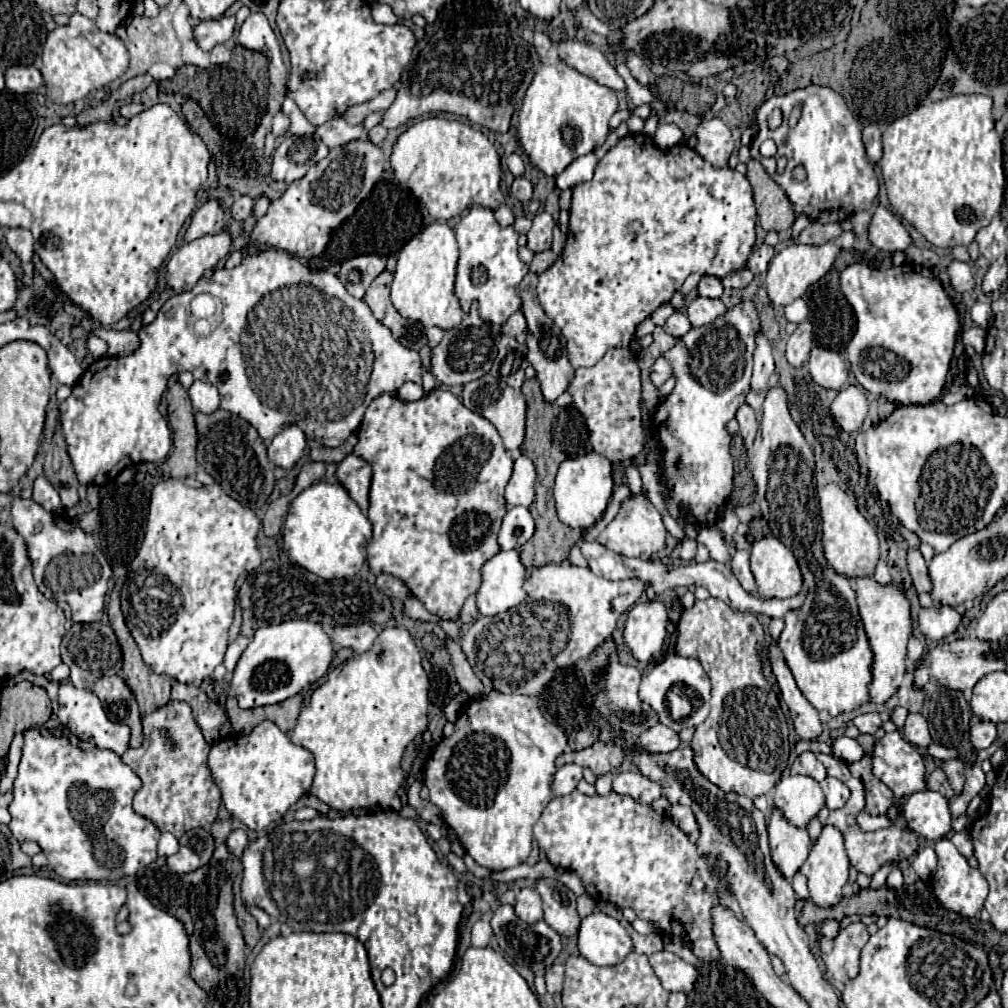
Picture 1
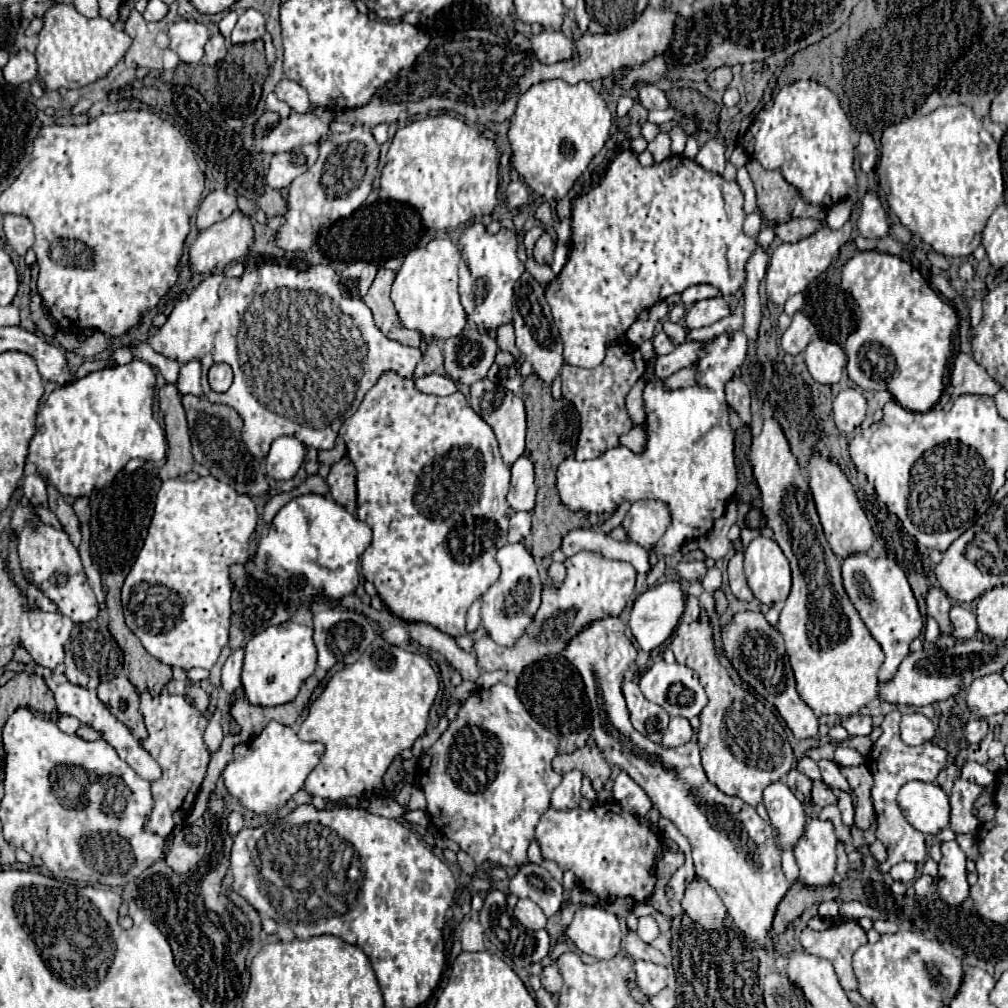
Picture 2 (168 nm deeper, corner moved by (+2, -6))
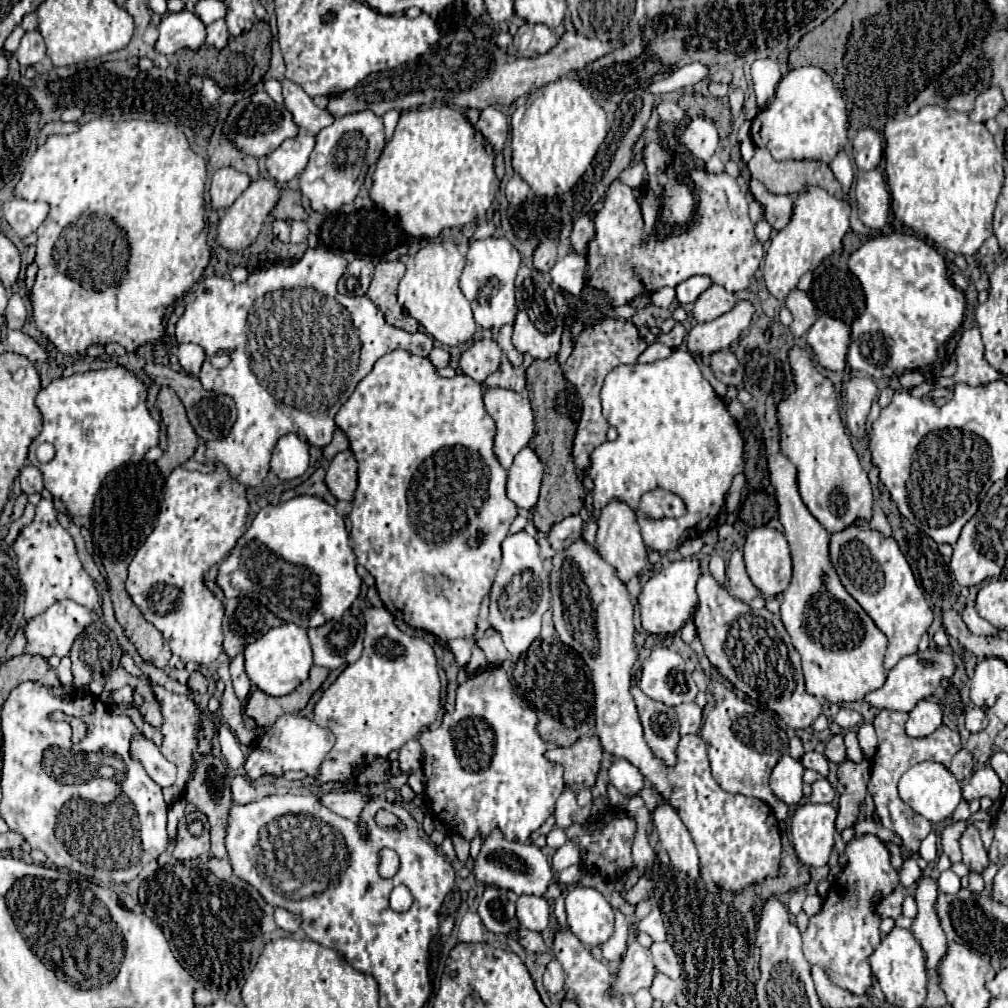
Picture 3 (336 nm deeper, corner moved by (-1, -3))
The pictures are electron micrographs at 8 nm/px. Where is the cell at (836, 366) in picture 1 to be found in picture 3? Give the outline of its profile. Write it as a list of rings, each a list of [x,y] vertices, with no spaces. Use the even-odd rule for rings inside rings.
[[[820,316],[808,330],[806,342],[814,352],[816,362],[832,372],[844,372],[846,350],[850,344],[850,328],[830,316]]]

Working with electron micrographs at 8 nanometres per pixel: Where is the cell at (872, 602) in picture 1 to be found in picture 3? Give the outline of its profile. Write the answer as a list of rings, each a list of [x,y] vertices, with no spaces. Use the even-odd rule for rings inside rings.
[[[858,522],[850,526],[850,530],[830,536],[830,556],[846,592],[864,608],[864,612],[888,638],[890,644],[884,668],[892,670],[900,658],[918,650],[920,636],[928,630],[934,618],[902,550],[894,538],[884,538],[878,532],[872,532],[868,522]]]

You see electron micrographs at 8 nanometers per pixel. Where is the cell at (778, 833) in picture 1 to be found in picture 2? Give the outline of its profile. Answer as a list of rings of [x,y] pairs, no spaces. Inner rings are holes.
[[[775,781],[763,791],[763,805],[771,817],[777,845],[793,849],[805,831],[805,811],[785,781]]]

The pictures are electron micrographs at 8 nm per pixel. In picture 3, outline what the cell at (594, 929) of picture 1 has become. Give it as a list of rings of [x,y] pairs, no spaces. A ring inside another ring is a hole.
[[[572,888],[566,894],[570,932],[584,946],[602,946],[614,934],[614,908],[594,888]]]

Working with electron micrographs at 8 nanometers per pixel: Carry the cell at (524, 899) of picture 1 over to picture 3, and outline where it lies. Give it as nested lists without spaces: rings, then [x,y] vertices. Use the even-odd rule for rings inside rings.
[[[520,896],[516,902],[516,916],[524,928],[542,932],[550,920],[550,904],[540,896]]]

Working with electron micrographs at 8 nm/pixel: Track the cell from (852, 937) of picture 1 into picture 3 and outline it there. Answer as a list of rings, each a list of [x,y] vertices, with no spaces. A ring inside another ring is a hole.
[[[872,834],[854,838],[846,846],[846,856],[848,864],[832,884],[822,910],[810,918],[810,924],[802,934],[802,944],[806,960],[810,964],[822,966],[836,986],[846,988],[852,994],[864,994],[872,986],[868,956],[882,938],[882,918],[874,910],[874,894],[882,890],[882,894],[888,896],[900,884],[900,878],[890,864],[890,854],[884,842],[880,842]]]

